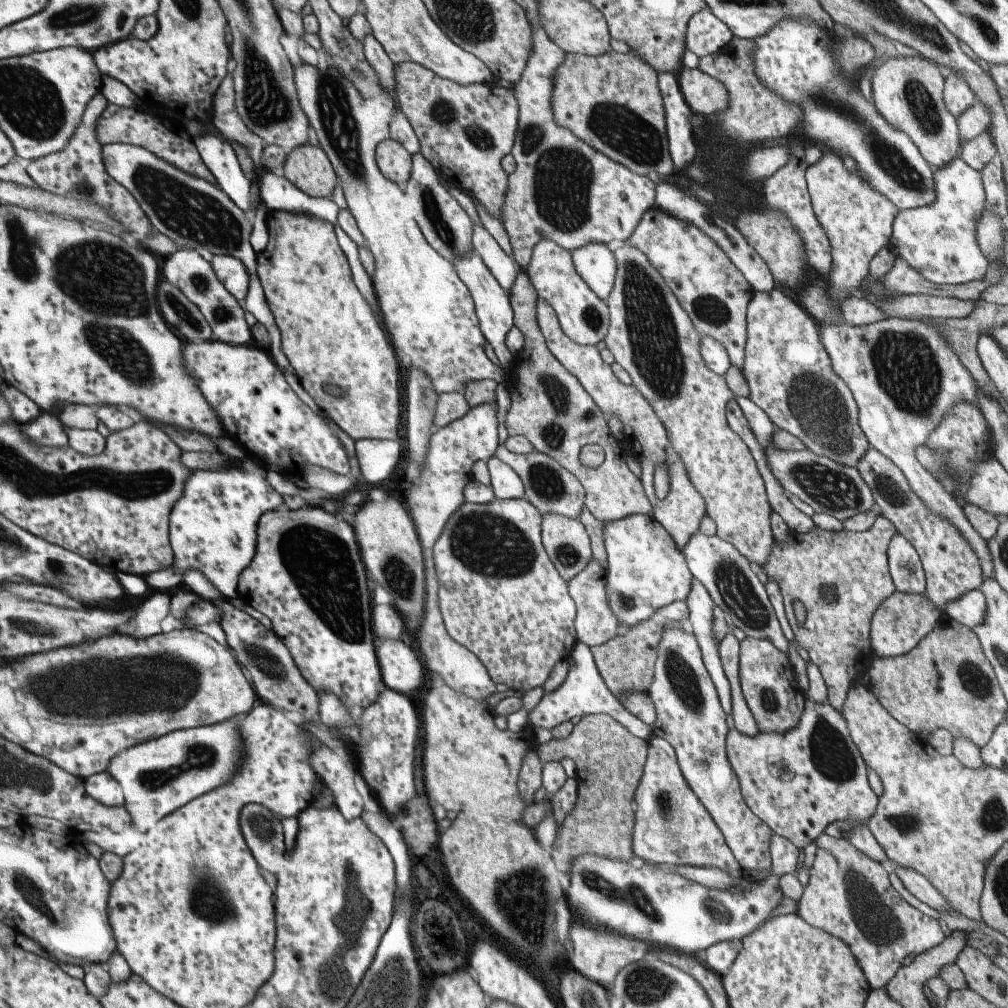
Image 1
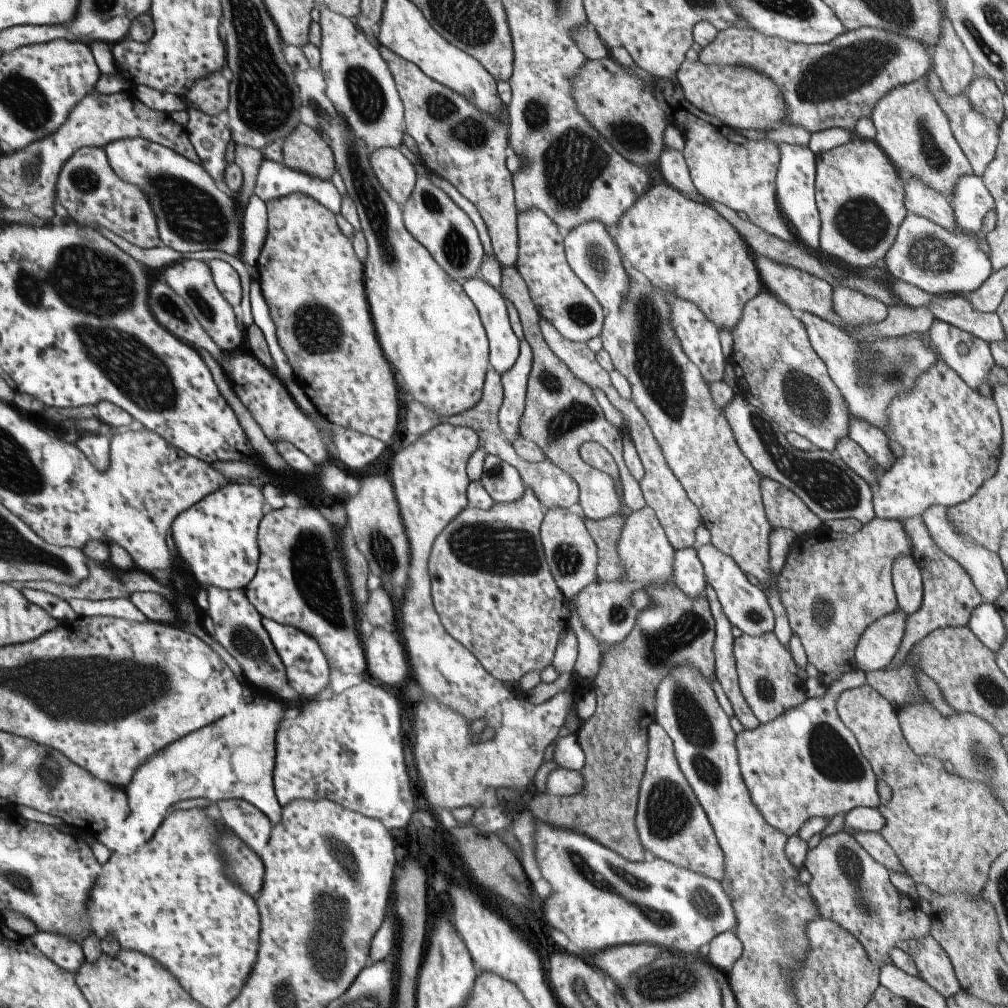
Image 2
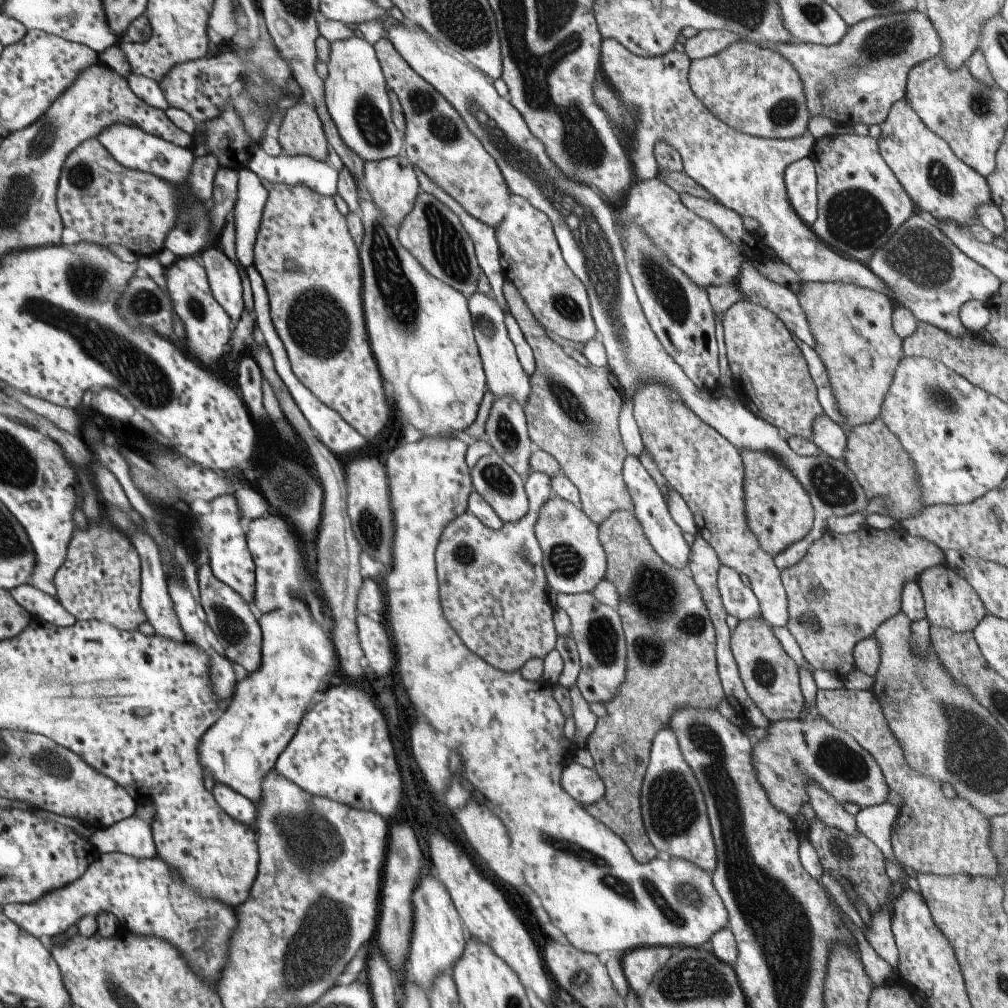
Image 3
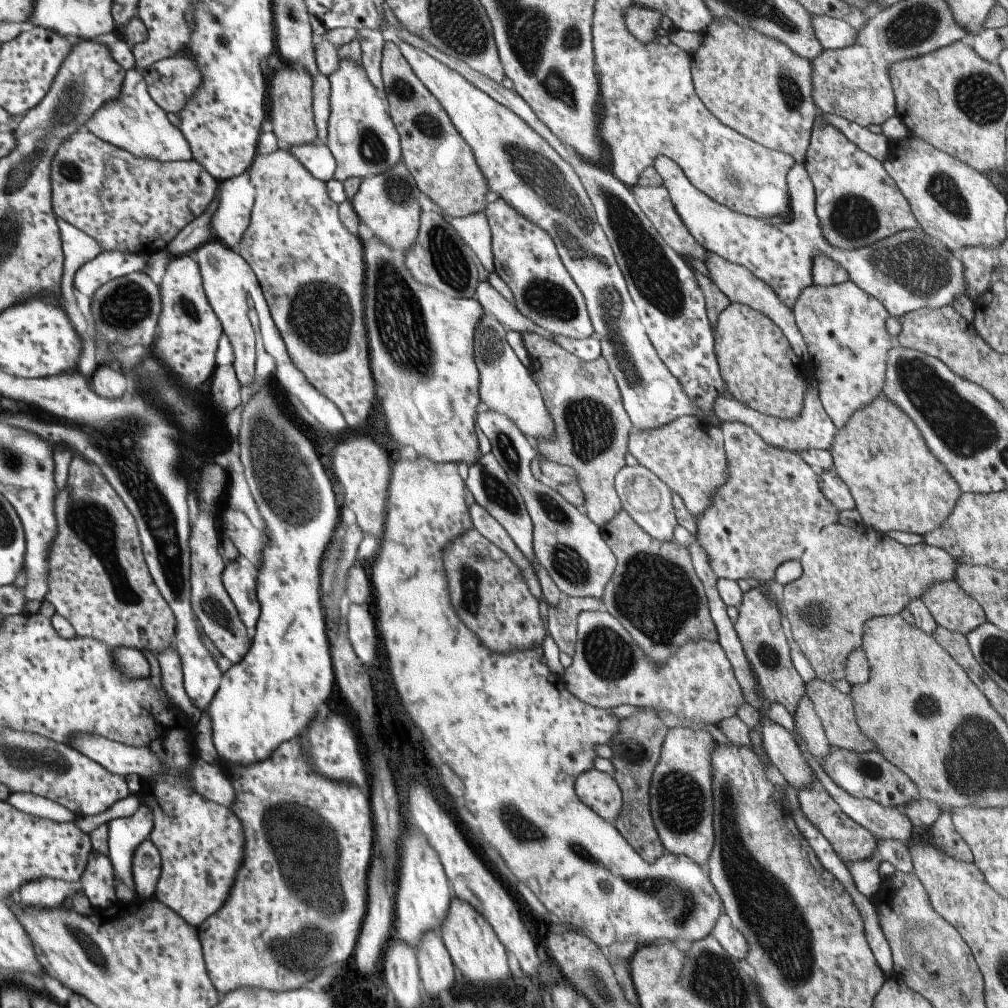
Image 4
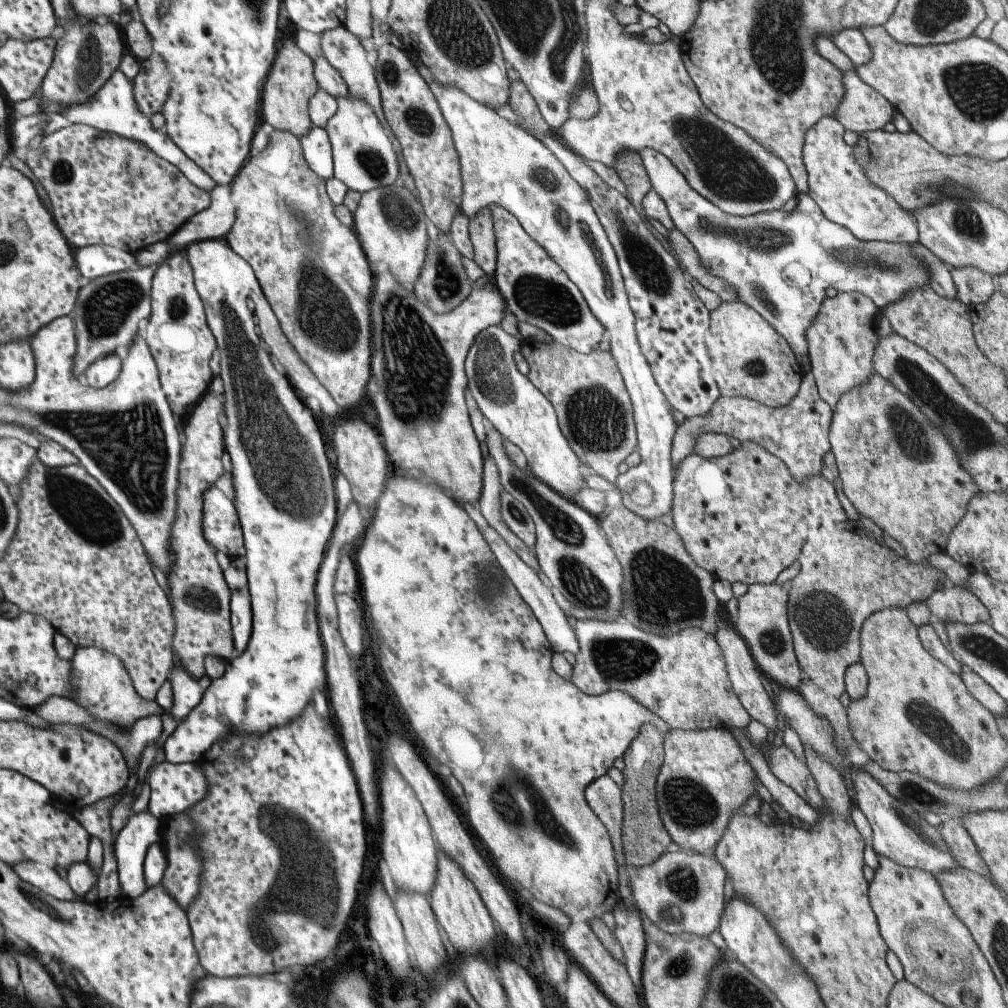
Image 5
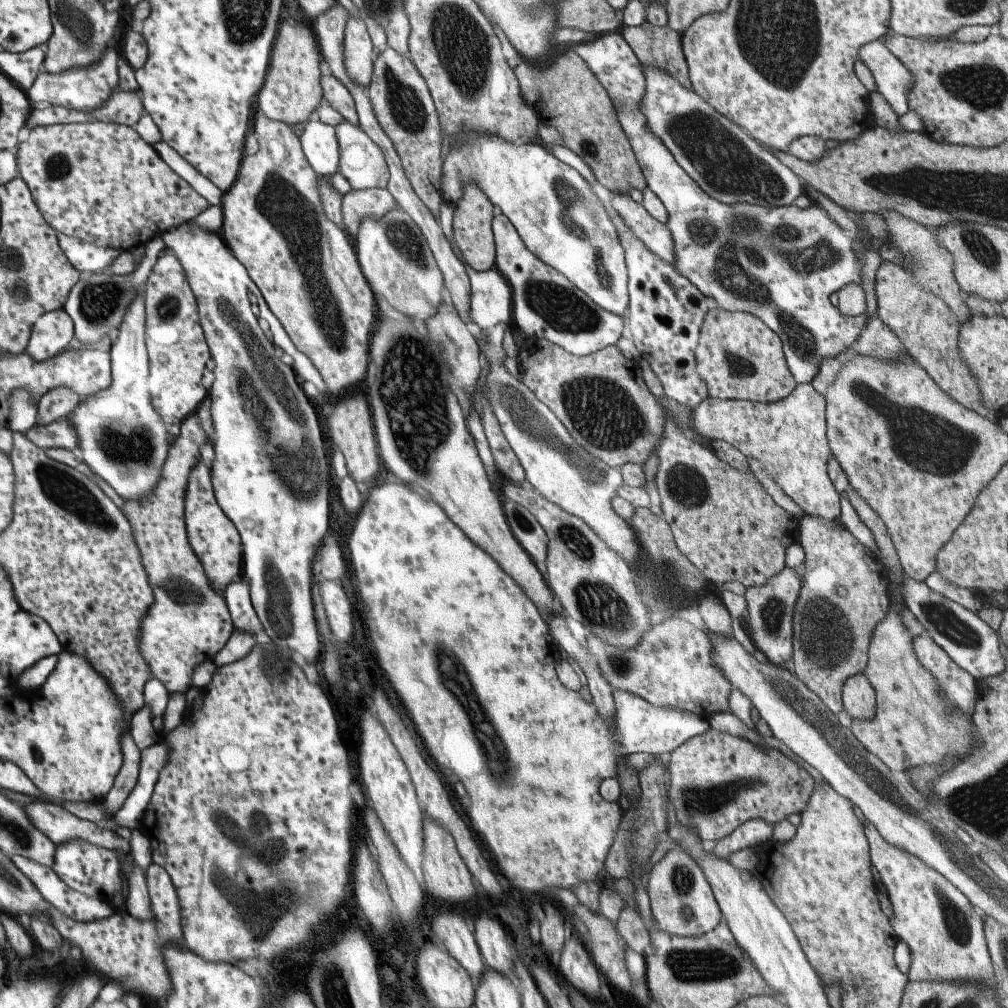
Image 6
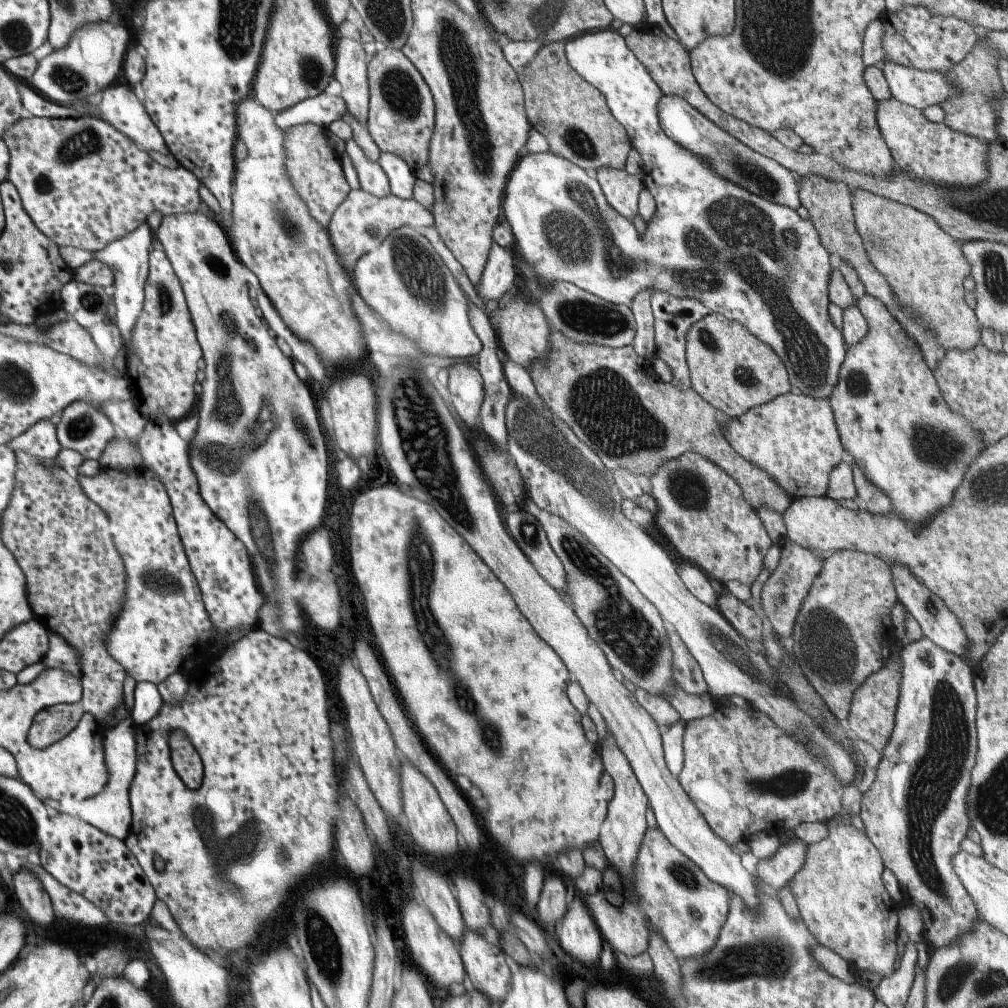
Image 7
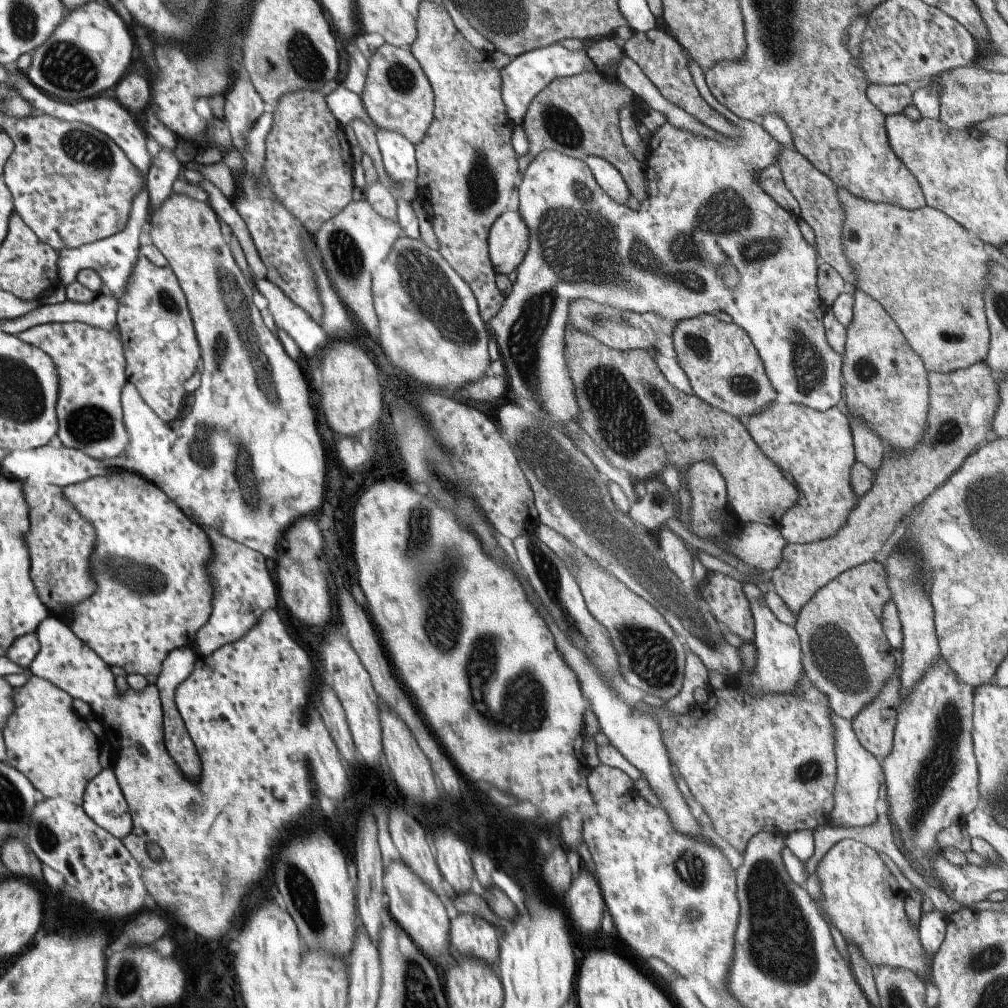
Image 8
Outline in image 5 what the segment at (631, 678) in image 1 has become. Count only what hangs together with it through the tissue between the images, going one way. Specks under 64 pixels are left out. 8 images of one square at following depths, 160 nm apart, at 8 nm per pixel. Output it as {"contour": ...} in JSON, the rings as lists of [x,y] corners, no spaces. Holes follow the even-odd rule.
{"contour":[[[622,503],[607,509],[598,521],[622,568],[623,620],[654,635],[668,635],[691,627],[714,633],[719,606],[712,591],[714,580],[691,560],[674,528],[657,519],[636,515]],[[646,723],[642,725],[639,734],[630,742],[628,749],[625,750],[622,756],[625,768],[622,772],[623,787],[621,790],[621,798],[622,809],[626,817],[625,822],[620,828],[619,856],[622,858],[622,865],[627,866],[627,870],[629,870],[629,867],[644,867],[645,865],[654,863],[666,852],[665,848],[667,848],[667,844],[672,840],[661,822],[658,806],[656,805],[655,781],[664,759],[664,748],[662,744],[663,738],[661,738],[658,731],[653,725]]]}

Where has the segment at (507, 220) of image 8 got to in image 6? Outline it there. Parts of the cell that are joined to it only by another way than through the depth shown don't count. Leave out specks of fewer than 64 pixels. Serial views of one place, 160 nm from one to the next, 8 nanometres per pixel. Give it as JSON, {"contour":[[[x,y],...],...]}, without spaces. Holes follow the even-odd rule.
{"contour":[[[457,258],[457,260],[461,262],[461,266],[463,266],[470,284],[468,317],[472,322],[481,330],[490,329],[497,323],[505,323],[511,326],[511,291],[508,282],[501,276],[501,273],[495,267],[484,271],[473,271],[461,259]]]}

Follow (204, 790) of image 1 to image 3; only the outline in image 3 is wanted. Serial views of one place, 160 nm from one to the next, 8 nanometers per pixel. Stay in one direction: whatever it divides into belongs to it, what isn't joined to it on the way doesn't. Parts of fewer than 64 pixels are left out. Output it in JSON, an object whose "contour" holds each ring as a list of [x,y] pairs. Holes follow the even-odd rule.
{"contour":[[[299,597],[292,601],[289,598],[275,610],[259,616],[264,634],[262,665],[237,682],[224,715],[202,740],[200,755],[204,773],[211,774],[215,784],[229,785],[255,804],[263,796],[262,782],[275,768],[298,733],[303,718],[320,698],[323,680],[335,681],[336,646],[315,620],[317,613],[312,607]],[[129,818],[121,826],[115,826],[111,834],[103,834],[99,838],[93,836],[91,842],[95,842],[95,846],[101,852],[113,852],[113,844],[115,844],[117,850],[121,848],[121,852],[138,859],[152,859],[158,856],[158,848],[149,820],[139,822],[135,818]]]}

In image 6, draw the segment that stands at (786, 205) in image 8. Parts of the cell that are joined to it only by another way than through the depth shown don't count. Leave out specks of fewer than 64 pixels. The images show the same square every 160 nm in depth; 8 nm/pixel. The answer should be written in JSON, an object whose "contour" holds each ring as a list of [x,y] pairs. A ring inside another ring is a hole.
{"contour":[[[643,66],[642,69],[644,70],[645,92],[638,109],[644,114],[646,127],[652,135],[659,138],[675,162],[701,187],[705,194],[728,205],[747,203],[764,207],[782,207],[793,204],[793,200],[805,192],[800,178],[755,139],[752,139],[740,126],[728,121],[700,96],[687,90],[663,71]]]}

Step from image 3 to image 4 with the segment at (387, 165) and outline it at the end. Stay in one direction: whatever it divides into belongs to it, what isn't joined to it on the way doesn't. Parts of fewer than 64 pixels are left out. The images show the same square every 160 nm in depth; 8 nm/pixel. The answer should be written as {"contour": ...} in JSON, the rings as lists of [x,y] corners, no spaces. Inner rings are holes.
{"contour":[[[403,163],[387,172],[363,179],[357,196],[352,200],[360,221],[366,224],[373,236],[380,239],[392,251],[405,255],[414,246],[420,226],[421,210],[417,203],[419,190],[414,177]]]}

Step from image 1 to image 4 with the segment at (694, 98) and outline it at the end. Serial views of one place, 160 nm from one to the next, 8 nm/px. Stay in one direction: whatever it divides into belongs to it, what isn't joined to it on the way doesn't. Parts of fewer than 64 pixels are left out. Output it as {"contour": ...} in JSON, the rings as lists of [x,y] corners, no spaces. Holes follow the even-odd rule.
{"contour":[[[729,17],[712,19],[702,31],[698,47],[689,54],[690,75],[697,98],[705,108],[725,126],[745,138],[791,156],[802,164],[810,141],[817,108],[812,101],[811,63],[780,40],[761,34],[751,27],[739,26]]]}

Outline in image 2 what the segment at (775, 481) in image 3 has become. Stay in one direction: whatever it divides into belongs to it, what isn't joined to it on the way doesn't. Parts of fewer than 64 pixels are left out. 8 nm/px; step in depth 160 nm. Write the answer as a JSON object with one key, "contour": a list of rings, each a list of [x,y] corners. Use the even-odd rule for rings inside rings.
{"contour":[[[761,477],[759,492],[771,529],[787,528],[796,535],[801,535],[815,532],[821,526],[821,520],[808,508],[807,503],[795,492],[783,488],[779,482]]]}

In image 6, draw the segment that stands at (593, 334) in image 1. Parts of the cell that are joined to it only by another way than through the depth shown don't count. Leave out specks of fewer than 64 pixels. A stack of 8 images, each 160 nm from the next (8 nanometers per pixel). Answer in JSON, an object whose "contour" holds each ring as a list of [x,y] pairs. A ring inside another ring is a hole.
{"contour":[[[496,211],[490,227],[495,245],[494,267],[510,286],[512,327],[524,336],[548,340],[568,353],[581,356],[614,345],[621,338],[625,316],[601,308],[560,272],[531,254],[500,212]]]}

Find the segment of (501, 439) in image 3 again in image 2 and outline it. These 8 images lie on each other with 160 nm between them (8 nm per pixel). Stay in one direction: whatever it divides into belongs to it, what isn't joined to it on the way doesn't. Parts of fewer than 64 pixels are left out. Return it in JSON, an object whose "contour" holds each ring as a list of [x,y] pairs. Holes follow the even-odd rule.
{"contour":[[[525,340],[518,342],[518,356],[513,366],[500,375],[503,400],[497,412],[499,430],[510,442],[519,437],[517,422],[524,410],[526,381],[531,369],[532,354]]]}

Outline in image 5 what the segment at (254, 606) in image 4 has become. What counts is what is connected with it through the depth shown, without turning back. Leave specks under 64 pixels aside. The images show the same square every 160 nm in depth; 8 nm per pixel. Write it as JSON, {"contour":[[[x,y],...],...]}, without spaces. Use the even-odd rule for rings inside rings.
{"contour":[[[249,587],[242,591],[233,591],[231,608],[235,654],[238,657],[247,650],[254,629],[254,608],[252,607],[252,596]]]}

